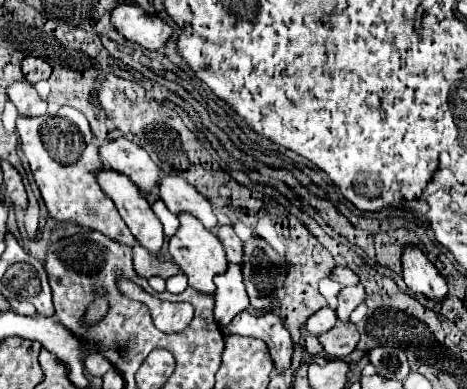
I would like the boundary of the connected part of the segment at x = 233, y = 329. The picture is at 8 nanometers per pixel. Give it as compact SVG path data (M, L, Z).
M241 311L227 327L221 327L221 329L225 335L243 335L243 337L263 339L271 351L275 373L285 373L291 367L295 343L291 341L291 335L283 327L283 321L277 313L253 315L253 313Z

